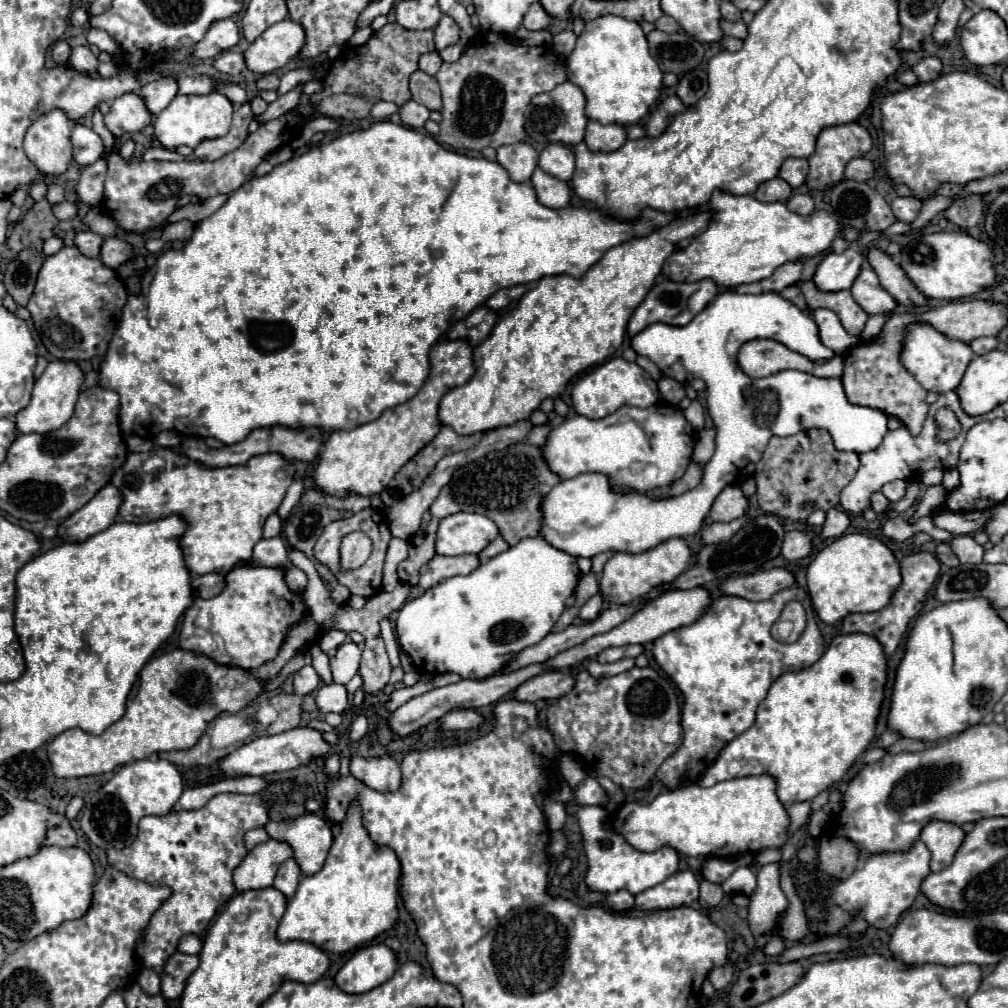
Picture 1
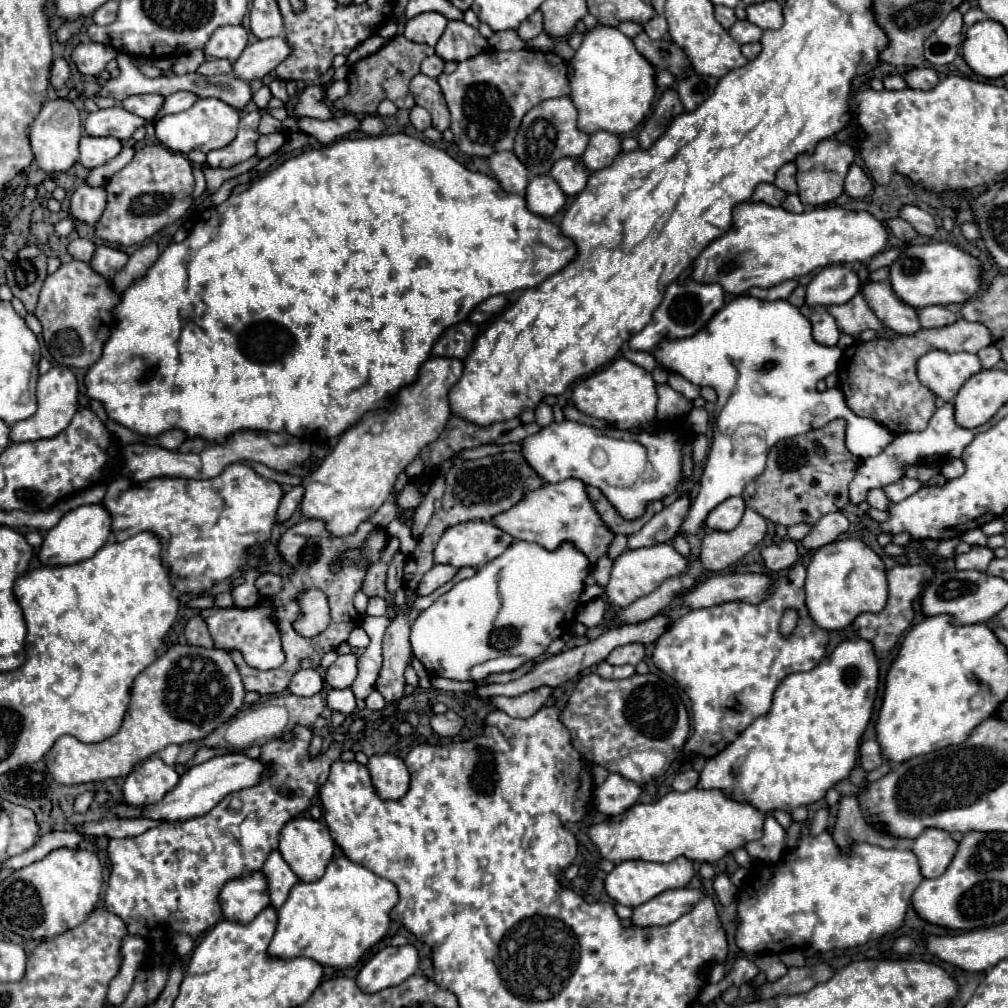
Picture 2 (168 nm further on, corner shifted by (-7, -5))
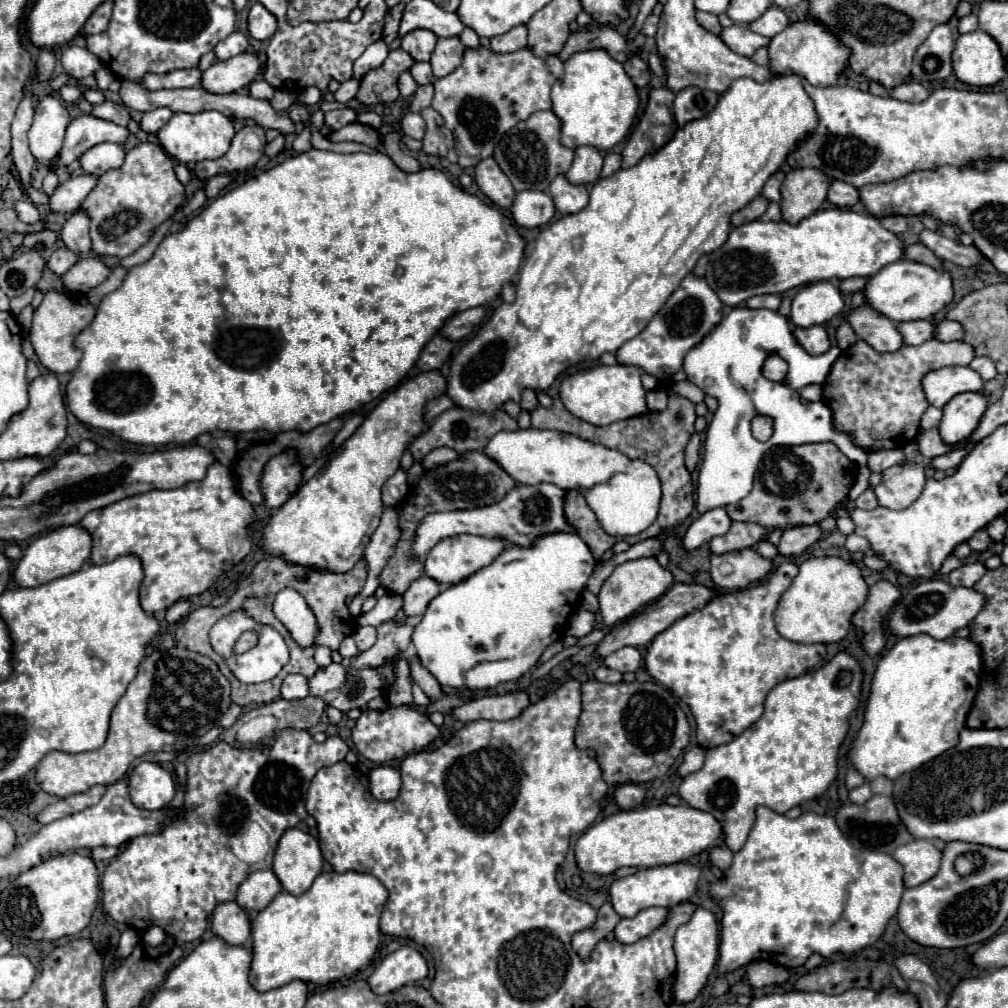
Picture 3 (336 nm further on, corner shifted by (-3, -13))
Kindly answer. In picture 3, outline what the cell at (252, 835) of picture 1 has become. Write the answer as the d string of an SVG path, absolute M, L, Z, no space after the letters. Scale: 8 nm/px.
M272 870L250 872L248 878L238 886L236 904L242 910L258 912L264 910L280 890L282 890L280 880L274 876Z

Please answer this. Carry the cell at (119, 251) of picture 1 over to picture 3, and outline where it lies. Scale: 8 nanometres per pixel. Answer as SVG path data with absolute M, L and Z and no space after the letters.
M80 258L64 276L64 288L72 294L88 292L90 288L102 284L110 274L110 268L98 258Z

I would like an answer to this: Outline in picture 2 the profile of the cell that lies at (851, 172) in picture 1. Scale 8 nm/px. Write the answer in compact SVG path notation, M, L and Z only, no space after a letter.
M852 164L844 182L844 192L852 198L864 198L870 190L872 190L872 182L868 174L858 164Z

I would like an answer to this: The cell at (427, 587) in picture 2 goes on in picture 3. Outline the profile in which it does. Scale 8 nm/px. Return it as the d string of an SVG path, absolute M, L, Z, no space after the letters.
M420 576L418 580L414 580L408 590L402 594L404 598L404 614L406 616L422 616L428 602L440 592L440 584L434 582L432 578L428 576Z

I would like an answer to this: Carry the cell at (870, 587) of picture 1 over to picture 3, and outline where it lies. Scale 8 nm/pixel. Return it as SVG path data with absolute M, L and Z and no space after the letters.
M808 558L800 564L798 576L782 594L774 612L776 630L794 642L840 642L850 628L850 618L866 600L868 586L856 564L842 558Z

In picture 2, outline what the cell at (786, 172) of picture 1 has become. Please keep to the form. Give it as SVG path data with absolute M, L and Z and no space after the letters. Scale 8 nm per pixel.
M794 162L784 164L784 166L778 170L774 184L776 184L778 188L786 190L788 194L798 194L798 182L796 182L796 164L794 164Z

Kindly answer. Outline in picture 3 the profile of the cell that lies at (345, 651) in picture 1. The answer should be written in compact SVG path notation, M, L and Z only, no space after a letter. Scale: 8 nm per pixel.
M330 664L330 666L324 666L320 668L310 680L308 680L308 690L310 690L310 696L318 696L322 698L324 694L332 692L332 690L338 690L346 680L346 670L342 664Z

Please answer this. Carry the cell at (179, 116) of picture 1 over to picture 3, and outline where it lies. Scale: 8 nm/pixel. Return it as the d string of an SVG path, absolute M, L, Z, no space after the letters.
M210 110L200 114L174 114L166 126L158 132L158 140L166 154L170 154L174 160L188 164L188 162L202 162L202 160L214 160L226 154L230 148L234 136L232 120L226 118L222 112Z

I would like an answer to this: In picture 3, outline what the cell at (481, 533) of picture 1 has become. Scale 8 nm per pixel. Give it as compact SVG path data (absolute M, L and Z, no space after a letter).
M458 534L440 540L424 560L424 574L440 584L458 584L466 580L476 570L488 566L500 552L504 550L502 538L486 538L486 536L472 536L472 534Z

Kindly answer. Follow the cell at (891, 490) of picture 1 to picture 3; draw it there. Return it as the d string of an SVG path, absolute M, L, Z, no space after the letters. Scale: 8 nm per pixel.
M910 442L904 446L906 462L896 464L888 470L882 472L882 482L874 486L874 494L880 502L880 506L892 508L892 510L902 510L918 498L924 490L926 482L926 460L918 452L918 444Z

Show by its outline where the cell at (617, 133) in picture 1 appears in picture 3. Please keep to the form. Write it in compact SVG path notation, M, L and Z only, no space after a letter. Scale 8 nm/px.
M580 146L574 150L574 162L566 172L570 184L594 184L600 178L604 154L592 146Z

